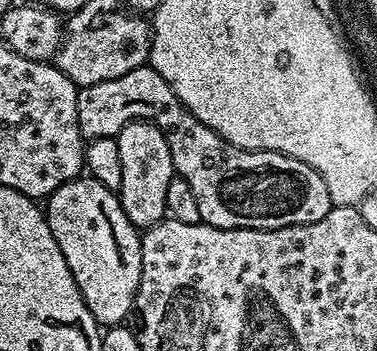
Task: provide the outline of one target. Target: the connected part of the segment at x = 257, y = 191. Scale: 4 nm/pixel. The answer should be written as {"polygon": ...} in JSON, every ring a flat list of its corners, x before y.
{"polygon":[[150,64,129,71,129,75,121,75,121,79,109,79,105,83,84,85,77,95,77,123,84,138,119,136,130,121,152,121,165,135,169,143,169,155,175,164,178,176,193,187,193,195,197,199,197,208,201,211,201,222,204,225,221,227,222,229,276,229,290,225,308,225,317,223,317,219,325,219,331,210,331,196,325,179,309,163,301,163,301,159,293,159,277,151,264,149,242,149,217,135,208,125,201,123,188,109,181,99,173,95,173,87,157,75]]}

